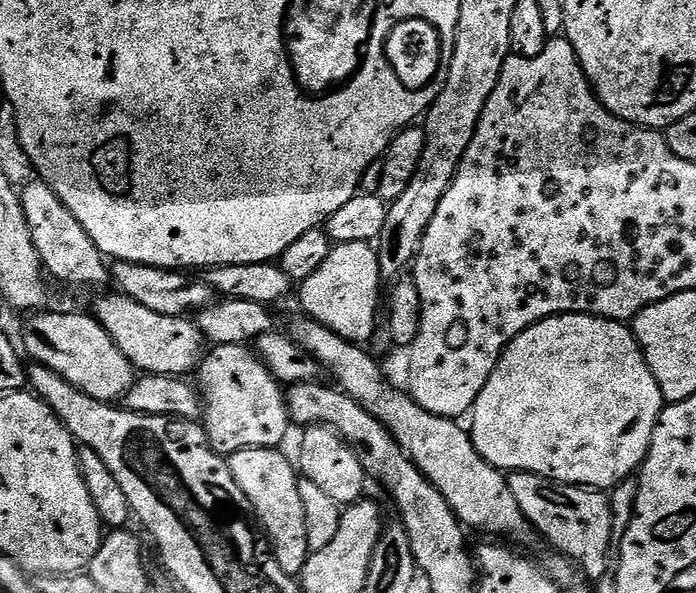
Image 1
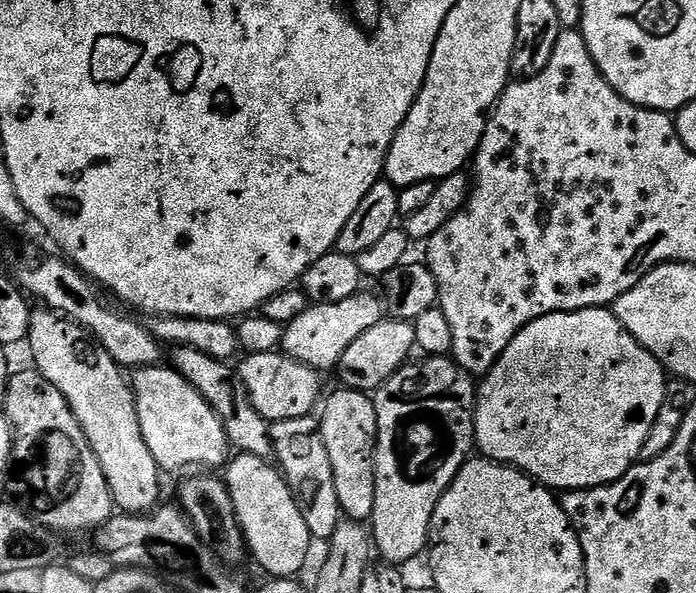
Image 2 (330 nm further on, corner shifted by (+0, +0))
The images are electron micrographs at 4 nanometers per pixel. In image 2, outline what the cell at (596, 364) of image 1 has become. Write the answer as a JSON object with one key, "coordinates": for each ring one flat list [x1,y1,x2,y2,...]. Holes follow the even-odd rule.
{"coordinates":[[587,308,577,312,555,312,549,316,530,322,513,338,510,346,502,350,498,362,482,377,476,393,476,439,475,447,480,448,485,457,497,464,507,464,520,469,533,480,539,480,545,488,553,490,579,490,597,488,603,484,612,484,621,480,631,470,633,464,640,460,642,446,646,446,646,438,650,438,650,430,658,418,658,410,662,410,664,390,666,387,666,370,641,346,618,322,615,311,608,308]]}

